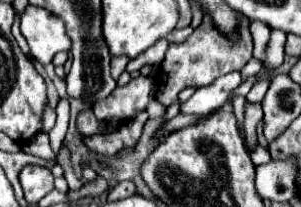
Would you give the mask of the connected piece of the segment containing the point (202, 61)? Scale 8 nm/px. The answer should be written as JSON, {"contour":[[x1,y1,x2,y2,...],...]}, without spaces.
{"contour":[[203,21,193,31,189,41,181,43,181,45,169,45,165,61,161,63,161,69,157,73,155,99,161,105,171,107,177,101,177,93,181,89,207,87,221,75,227,75,231,71,241,71,245,67,245,63,251,59,251,53,253,53,253,41,251,41,251,33,247,29,245,29,245,33,241,33,241,45,237,45,237,49,233,49,233,53,229,53,229,49,225,49,225,41,221,41,221,37,217,37,217,33,213,33,213,29,209,29,209,25,205,25,205,21]]}

